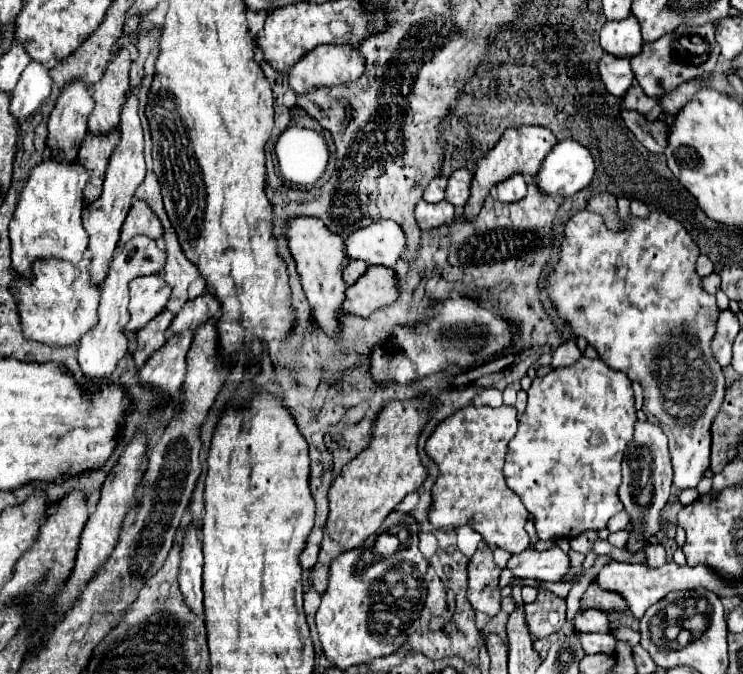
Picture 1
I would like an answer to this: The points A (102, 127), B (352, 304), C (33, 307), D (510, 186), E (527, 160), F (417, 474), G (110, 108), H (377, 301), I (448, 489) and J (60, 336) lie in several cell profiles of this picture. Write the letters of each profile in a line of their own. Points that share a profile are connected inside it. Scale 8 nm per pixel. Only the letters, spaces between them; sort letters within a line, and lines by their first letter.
A G
B H
C J
D
E
F
I

